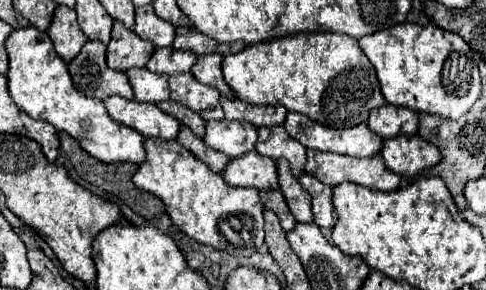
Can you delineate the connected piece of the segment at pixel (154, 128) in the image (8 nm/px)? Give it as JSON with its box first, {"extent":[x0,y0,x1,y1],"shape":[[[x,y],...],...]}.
{"extent":[106,97,180,139],"shape":[[[108,97],[106,111],[114,121],[136,129],[144,137],[176,139],[180,131],[180,123],[152,103],[138,103],[134,99],[128,101],[122,97]]]}

